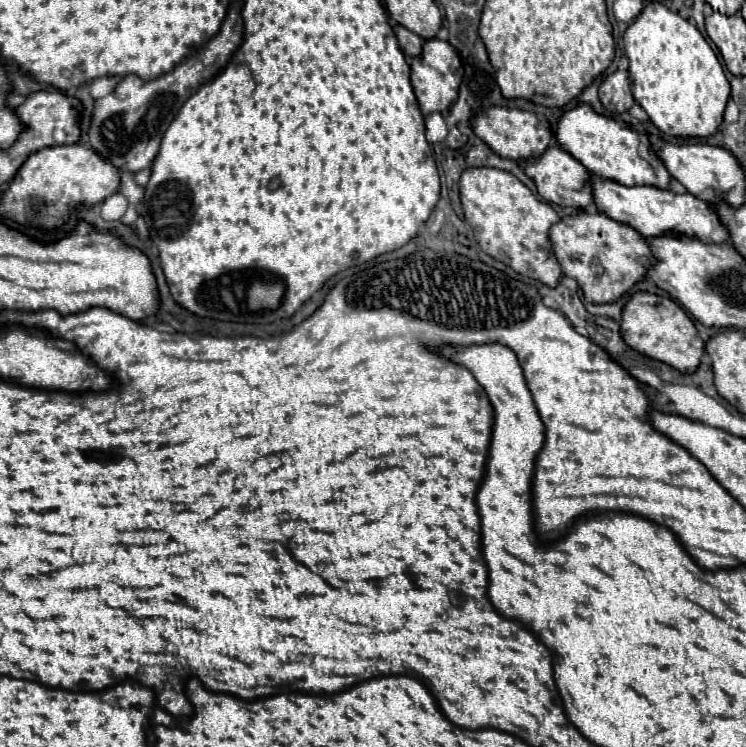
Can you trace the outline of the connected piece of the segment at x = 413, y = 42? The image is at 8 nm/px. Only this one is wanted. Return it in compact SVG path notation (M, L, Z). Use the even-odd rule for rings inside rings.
M394 25L394 35L398 39L398 45L402 49L402 53L406 57L416 57L420 55L422 51L422 37L418 37L416 33L408 31L406 27L400 27L400 25Z

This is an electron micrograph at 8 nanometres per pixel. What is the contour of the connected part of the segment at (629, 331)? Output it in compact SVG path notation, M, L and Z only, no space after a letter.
M644 291L634 293L626 301L620 321L620 335L626 341L626 345L630 345L634 351L648 355L650 359L658 359L682 373L696 371L706 347L706 343L698 337L692 319L682 311L682 307L676 301Z

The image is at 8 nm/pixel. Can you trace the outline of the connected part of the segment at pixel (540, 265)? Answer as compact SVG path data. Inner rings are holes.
M490 167L466 169L460 177L460 203L464 209L464 221L472 227L476 243L484 253L512 267L516 273L542 281L548 287L558 283L562 271L554 257L548 229L560 221L560 217L548 203L538 201L512 173Z

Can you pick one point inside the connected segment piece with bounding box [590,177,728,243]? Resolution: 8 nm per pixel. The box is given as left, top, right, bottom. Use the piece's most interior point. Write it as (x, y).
(651, 211)

